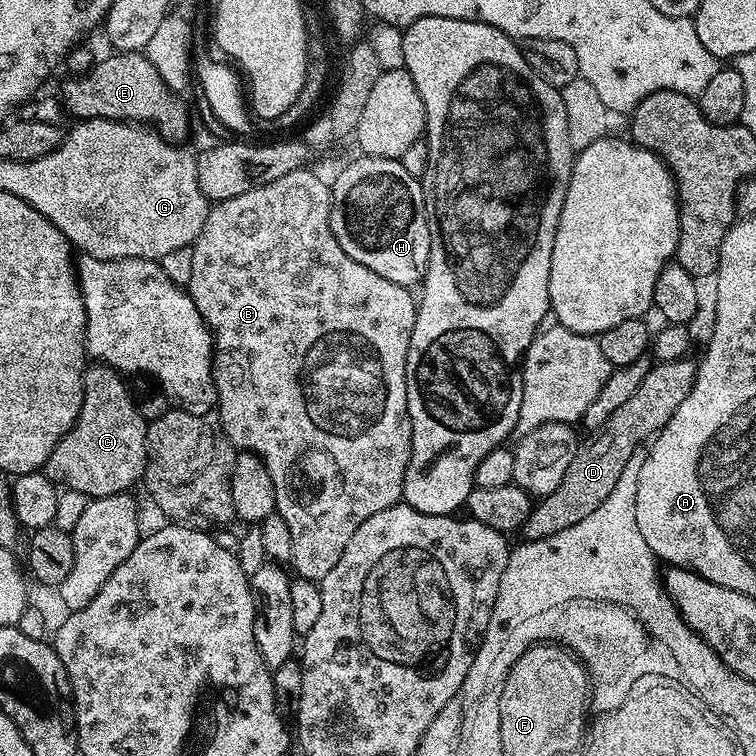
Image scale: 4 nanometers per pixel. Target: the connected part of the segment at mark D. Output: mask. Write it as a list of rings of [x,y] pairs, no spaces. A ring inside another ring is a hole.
[[[692,358],[653,363],[650,374],[642,378],[642,386],[630,394],[629,400],[618,406],[608,421],[589,435],[592,436],[589,440],[581,439],[577,443],[574,458],[570,458],[570,466],[566,466],[562,482],[558,482],[558,490],[543,497],[524,523],[523,539],[545,540],[550,538],[550,534],[558,534],[558,530],[566,530],[566,526],[574,526],[593,510],[598,510],[598,506],[602,506],[602,502],[606,502],[606,497],[614,491],[622,469],[626,467],[626,462],[630,462],[630,454],[641,447],[640,440],[651,441],[666,426],[666,422],[670,422],[674,410],[686,402],[686,394],[690,394],[696,381],[697,367],[697,361],[692,361]]]

